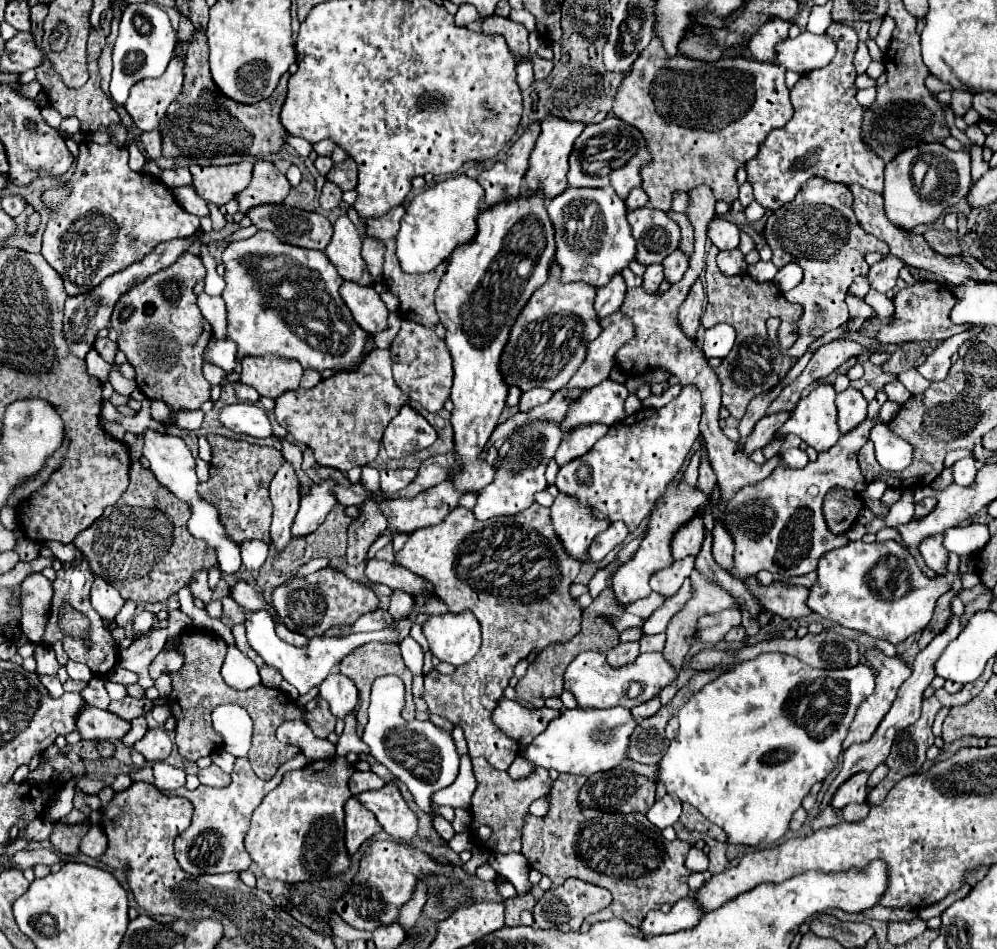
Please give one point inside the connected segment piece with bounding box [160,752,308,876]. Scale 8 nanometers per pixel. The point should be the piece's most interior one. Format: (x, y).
(214, 843)

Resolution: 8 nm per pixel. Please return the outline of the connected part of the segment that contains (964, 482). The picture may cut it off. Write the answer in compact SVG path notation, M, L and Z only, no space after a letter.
M962 458L952 466L954 472L954 482L960 486L970 486L974 484L976 478L976 462L972 458Z

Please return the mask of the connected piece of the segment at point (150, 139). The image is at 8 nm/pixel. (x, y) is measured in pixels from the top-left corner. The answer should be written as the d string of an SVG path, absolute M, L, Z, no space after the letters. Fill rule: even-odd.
M150 130L150 132L142 132L142 142L146 146L148 156L154 160L158 156L162 156L162 134L160 130Z

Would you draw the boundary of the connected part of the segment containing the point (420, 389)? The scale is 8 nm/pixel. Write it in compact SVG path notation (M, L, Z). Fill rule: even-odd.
M404 320L396 338L390 344L390 354L396 386L412 400L418 400L428 412L440 412L444 408L444 402L450 398L450 386L454 380L452 358L444 340L440 340L434 330Z

